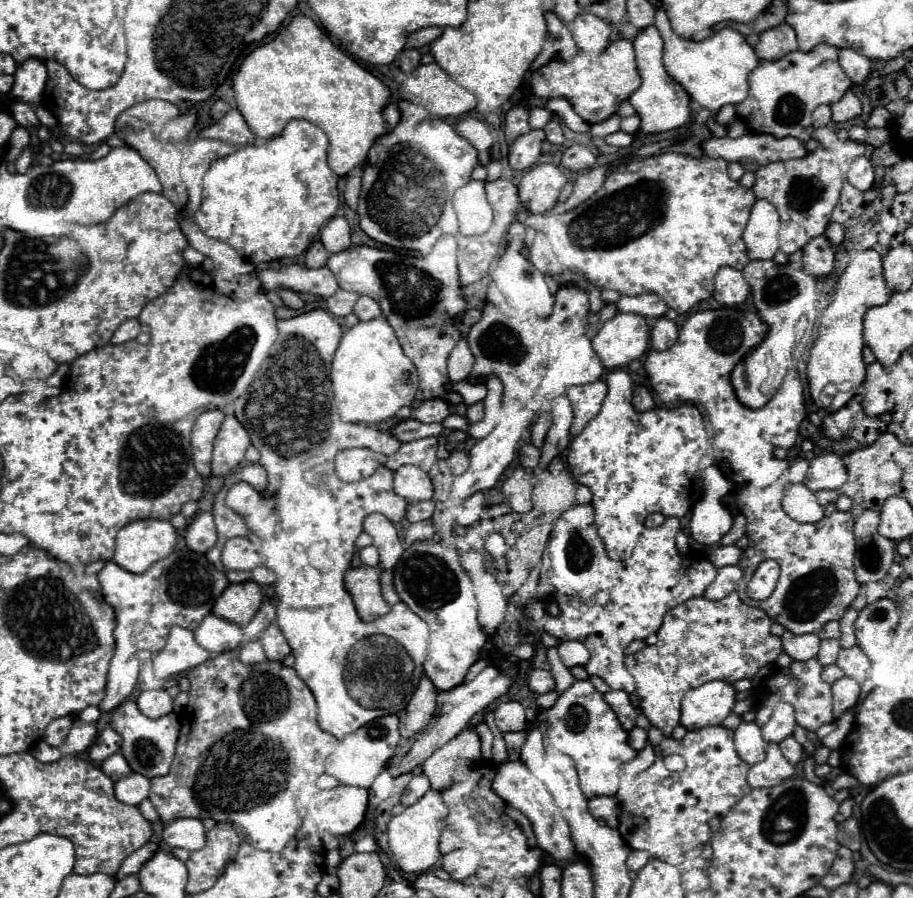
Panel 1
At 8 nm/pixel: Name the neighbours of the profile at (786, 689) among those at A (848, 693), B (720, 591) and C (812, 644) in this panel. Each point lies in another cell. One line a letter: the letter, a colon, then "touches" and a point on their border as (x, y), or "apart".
A: touches (831, 702)
B: apart
C: touches (804, 660)

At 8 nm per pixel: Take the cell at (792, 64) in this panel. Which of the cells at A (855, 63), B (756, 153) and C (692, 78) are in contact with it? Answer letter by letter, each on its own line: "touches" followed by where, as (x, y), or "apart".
A: touches (842, 68)
B: touches (777, 137)
C: touches (747, 83)

